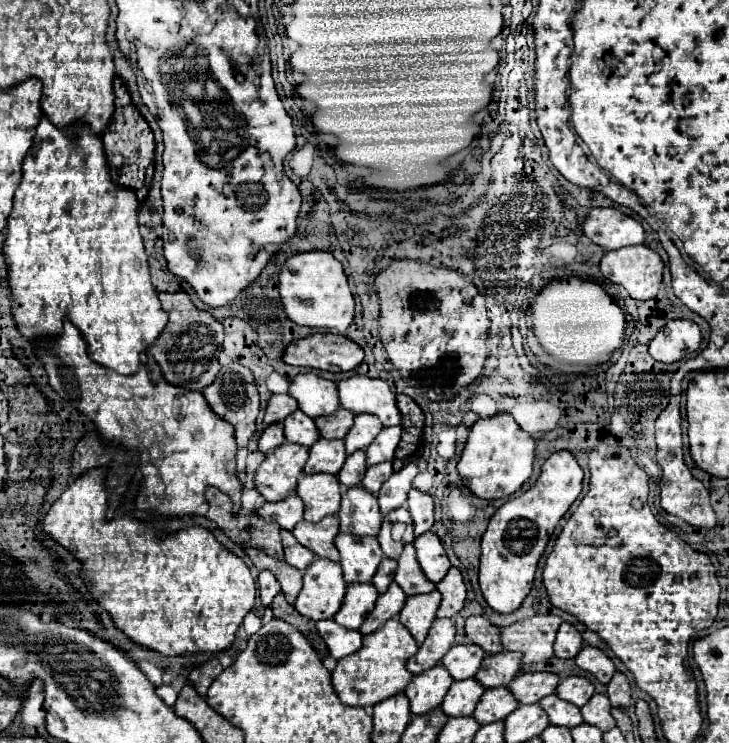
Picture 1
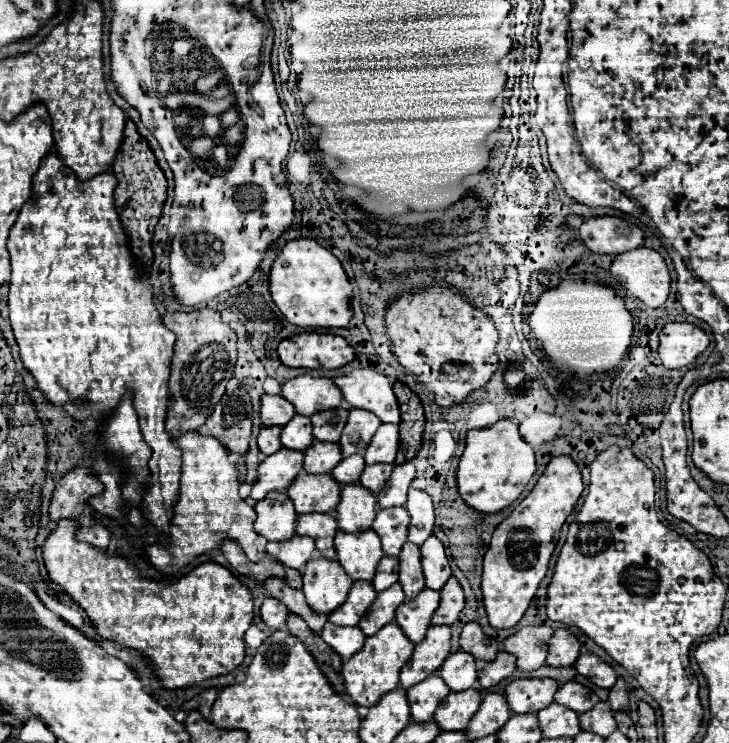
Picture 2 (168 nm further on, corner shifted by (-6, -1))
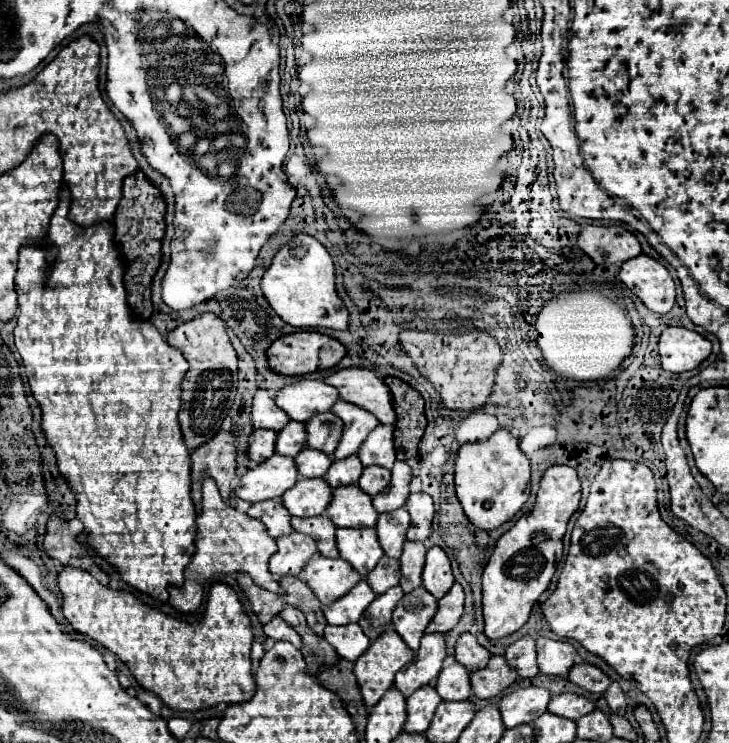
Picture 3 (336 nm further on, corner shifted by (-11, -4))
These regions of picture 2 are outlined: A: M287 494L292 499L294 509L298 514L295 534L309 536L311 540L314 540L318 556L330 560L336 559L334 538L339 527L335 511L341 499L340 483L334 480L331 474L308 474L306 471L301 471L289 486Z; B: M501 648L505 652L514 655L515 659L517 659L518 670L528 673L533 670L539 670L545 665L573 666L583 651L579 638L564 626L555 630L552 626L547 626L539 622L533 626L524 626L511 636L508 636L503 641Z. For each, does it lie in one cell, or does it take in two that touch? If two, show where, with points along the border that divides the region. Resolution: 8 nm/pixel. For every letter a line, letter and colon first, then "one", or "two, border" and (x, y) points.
A: two, border (334, 514), (311, 512), (298, 515)
B: two, border (555, 630), (548, 641), (546, 664)

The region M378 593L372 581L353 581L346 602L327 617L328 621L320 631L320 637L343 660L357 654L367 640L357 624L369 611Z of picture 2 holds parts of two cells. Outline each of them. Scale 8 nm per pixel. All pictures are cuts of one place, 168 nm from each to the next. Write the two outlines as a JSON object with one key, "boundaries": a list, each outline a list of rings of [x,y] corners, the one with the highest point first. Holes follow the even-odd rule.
{"boundaries":[[[[353,581],[346,602],[327,617],[328,621],[338,626],[357,626],[362,616],[369,611],[378,593],[372,581]]],[[[327,621],[320,631],[322,640],[333,648],[343,660],[354,656],[362,649],[367,636],[362,629],[357,626],[338,626],[333,622]]]]}

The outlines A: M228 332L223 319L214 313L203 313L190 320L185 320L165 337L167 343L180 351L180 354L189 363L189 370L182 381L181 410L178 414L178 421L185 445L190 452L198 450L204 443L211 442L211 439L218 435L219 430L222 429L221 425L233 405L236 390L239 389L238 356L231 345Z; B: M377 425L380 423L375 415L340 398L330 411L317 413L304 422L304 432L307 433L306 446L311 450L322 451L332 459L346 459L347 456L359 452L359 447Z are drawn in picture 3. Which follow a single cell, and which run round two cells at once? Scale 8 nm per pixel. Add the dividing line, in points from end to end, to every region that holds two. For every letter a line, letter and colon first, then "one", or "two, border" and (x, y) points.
A: one
B: two, border (330, 412), (333, 412), (342, 421), (343, 426), (340, 439), (332, 454), (333, 458)

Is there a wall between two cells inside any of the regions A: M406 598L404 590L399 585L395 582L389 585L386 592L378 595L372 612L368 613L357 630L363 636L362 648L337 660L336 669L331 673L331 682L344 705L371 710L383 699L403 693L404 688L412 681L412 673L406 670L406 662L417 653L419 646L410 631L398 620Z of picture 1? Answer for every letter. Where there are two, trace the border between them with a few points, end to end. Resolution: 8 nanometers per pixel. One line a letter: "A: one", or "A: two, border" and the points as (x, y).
A: two, border (397, 618), (390, 618), (378, 629), (363, 636)

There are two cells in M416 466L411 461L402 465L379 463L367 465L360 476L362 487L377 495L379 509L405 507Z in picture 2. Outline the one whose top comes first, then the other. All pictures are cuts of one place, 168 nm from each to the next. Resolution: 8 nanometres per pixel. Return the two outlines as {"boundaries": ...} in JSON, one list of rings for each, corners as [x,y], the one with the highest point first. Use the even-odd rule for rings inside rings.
{"boundaries":[[[[411,461],[395,465],[385,488],[378,492],[379,509],[405,507],[412,480],[416,478],[416,466]]],[[[379,463],[367,465],[360,476],[360,484],[362,487],[368,488],[370,492],[378,495],[378,492],[385,488],[385,484],[390,479],[392,471],[394,471],[395,463]]]]}

